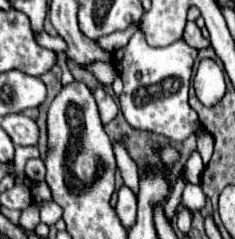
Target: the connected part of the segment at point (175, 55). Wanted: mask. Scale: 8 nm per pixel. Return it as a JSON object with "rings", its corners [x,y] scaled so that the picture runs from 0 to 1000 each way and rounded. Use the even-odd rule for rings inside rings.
{"rings":[[[579,130],[536,197],[477,222],[477,272],[528,339],[528,381],[502,406],[511,456],[570,540],[672,556],[723,590],[783,590],[860,531],[834,464],[800,439],[800,364],[834,230],[843,213],[783,163],[715,197],[638,197],[604,130]],[[579,305],[604,322],[579,331]]]}

